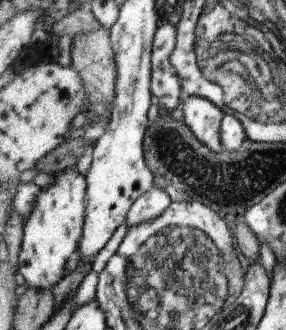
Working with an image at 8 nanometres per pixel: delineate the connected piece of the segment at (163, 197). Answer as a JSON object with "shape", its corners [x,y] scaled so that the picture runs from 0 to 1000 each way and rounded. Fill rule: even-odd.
{"shape":[[[538,564],[507,591],[486,597],[486,606],[458,627],[455,648],[441,661],[444,697],[556,661],[605,609],[580,576]]]}

